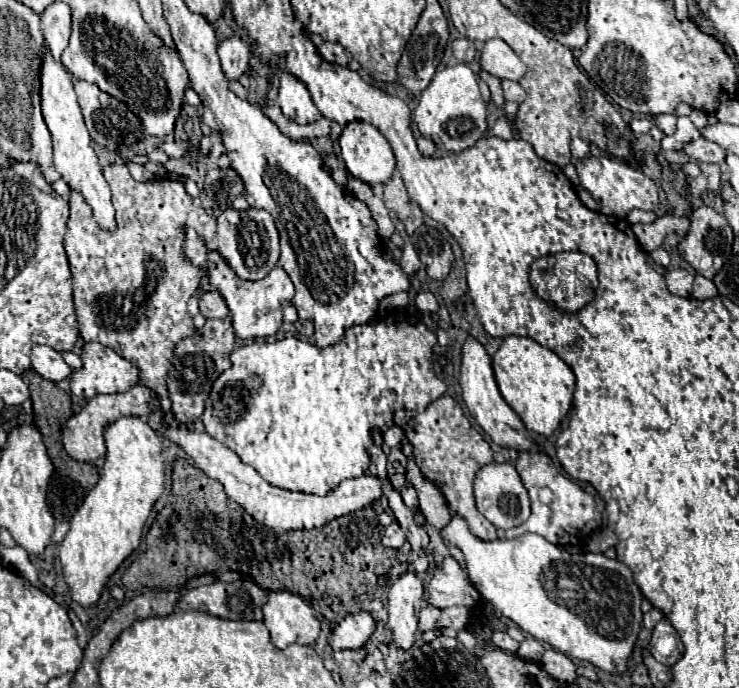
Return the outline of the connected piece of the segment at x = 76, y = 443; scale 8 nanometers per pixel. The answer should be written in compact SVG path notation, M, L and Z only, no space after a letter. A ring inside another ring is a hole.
M132 386L126 392L118 392L118 394L100 394L94 396L86 402L86 406L72 414L64 424L62 424L62 444L64 450L68 452L68 456L72 456L78 462L94 462L98 458L104 456L106 446L104 446L104 426L118 420L120 416L146 416L152 410L152 392L146 386Z

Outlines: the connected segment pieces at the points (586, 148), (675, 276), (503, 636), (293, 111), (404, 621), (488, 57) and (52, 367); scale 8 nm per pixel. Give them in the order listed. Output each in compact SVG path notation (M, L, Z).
M574 138L570 148L572 148L572 156L574 156L574 158L584 158L584 156L588 156L588 152L590 152L590 144L588 144L586 140L582 140L582 138Z
M672 268L664 274L666 278L666 286L672 294L676 296L684 296L684 298L690 298L692 294L692 282L694 282L694 276L682 268Z
M494 632L492 640L500 650L506 650L506 652L516 652L518 650L518 642L512 640L506 632Z
M288 72L280 76L278 104L284 116L296 124L314 124L320 118L320 112L314 106L308 88Z
M404 572L388 592L388 626L392 628L398 648L410 648L416 640L418 614L422 608L424 588L414 572Z
M500 38L488 40L482 48L480 64L486 72L500 80L520 80L526 74L526 64L514 54L514 50Z
M38 344L32 346L30 360L32 360L32 368L40 376L44 376L46 380L52 380L52 382L60 382L60 380L68 378L72 372L72 368L62 360L60 352L56 352L50 346L38 346Z

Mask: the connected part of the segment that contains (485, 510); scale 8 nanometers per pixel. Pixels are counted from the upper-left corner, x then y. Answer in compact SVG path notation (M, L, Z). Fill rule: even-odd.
M486 464L478 470L474 480L474 498L478 512L488 518L496 528L512 528L520 526L530 516L530 498L526 488L522 486L522 480L512 464Z

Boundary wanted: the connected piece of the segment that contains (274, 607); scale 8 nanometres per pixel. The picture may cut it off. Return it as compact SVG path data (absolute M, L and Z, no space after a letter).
M278 590L266 594L266 604L262 606L264 624L270 632L270 640L276 648L286 648L288 644L314 644L320 634L320 622L314 616L312 606L298 594Z

